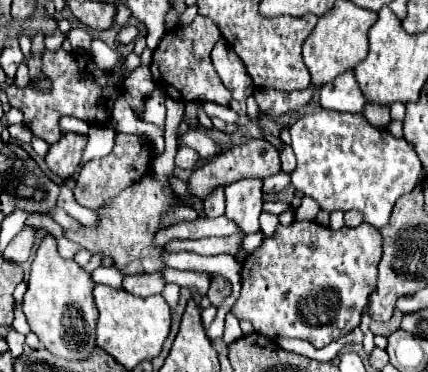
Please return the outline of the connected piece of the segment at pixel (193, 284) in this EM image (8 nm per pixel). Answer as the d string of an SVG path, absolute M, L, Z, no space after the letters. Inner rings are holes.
M165 267L165 281L167 283L177 283L181 287L193 289L201 297L207 295L207 289L211 285L211 277L213 275L205 273L205 271L179 271L179 269Z

